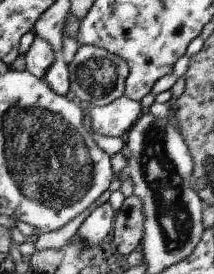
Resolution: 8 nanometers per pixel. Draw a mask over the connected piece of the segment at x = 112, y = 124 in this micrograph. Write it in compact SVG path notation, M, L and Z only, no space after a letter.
M125 95L104 106L88 109L91 128L99 135L120 138L139 119L141 104Z

